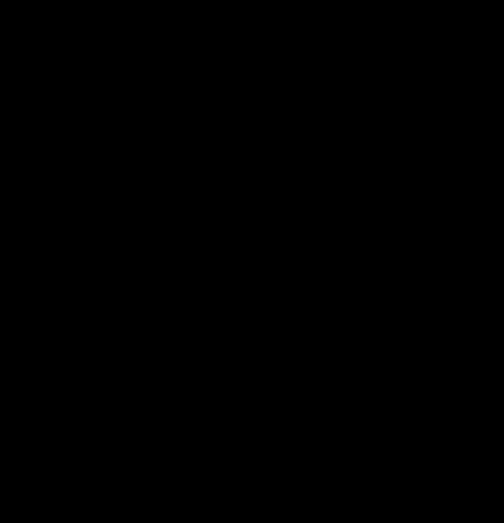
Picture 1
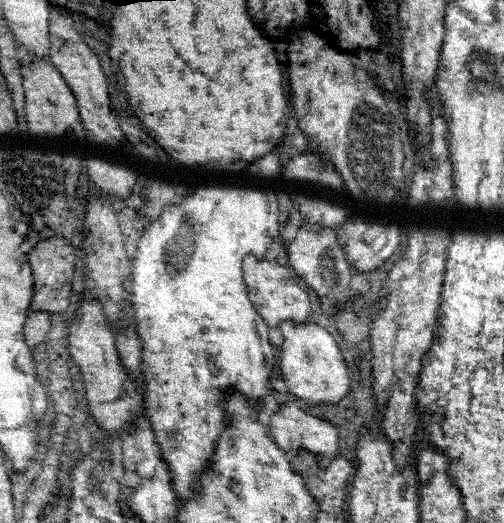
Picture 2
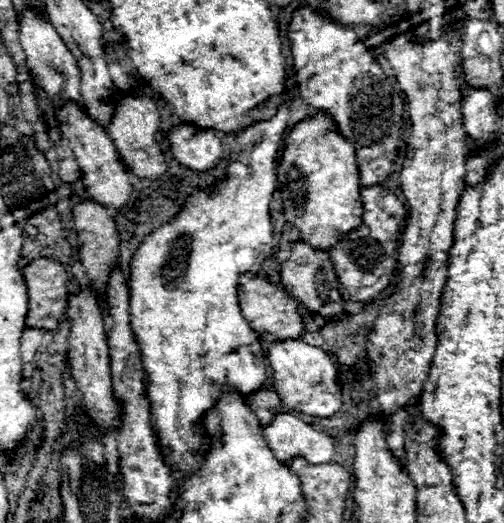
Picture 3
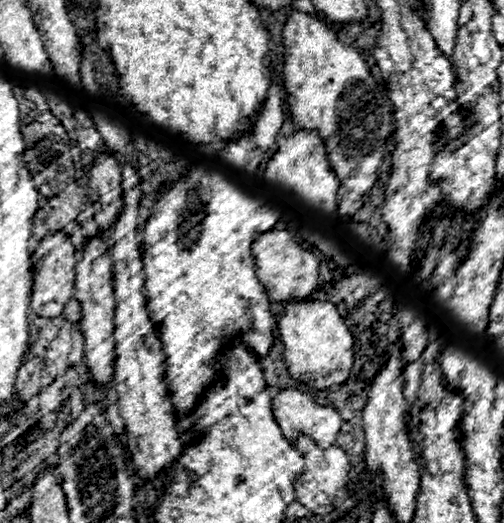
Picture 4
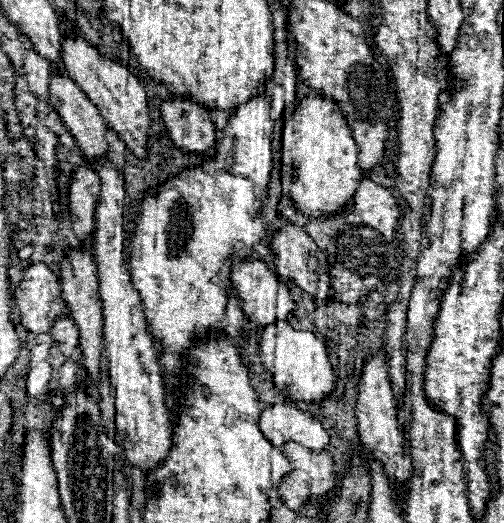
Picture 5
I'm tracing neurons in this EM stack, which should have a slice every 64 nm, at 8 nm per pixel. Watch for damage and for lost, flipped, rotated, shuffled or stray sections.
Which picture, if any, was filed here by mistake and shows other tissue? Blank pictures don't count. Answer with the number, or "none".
none

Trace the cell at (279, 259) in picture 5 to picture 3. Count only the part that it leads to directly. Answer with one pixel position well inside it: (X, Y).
(309, 274)

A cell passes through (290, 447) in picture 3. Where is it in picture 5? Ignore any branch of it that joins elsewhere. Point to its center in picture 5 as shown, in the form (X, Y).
(282, 423)

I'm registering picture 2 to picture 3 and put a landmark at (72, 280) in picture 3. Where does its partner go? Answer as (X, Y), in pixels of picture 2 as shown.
(75, 263)

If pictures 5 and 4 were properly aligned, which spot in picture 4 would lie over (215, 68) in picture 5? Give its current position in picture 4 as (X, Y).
(204, 88)

